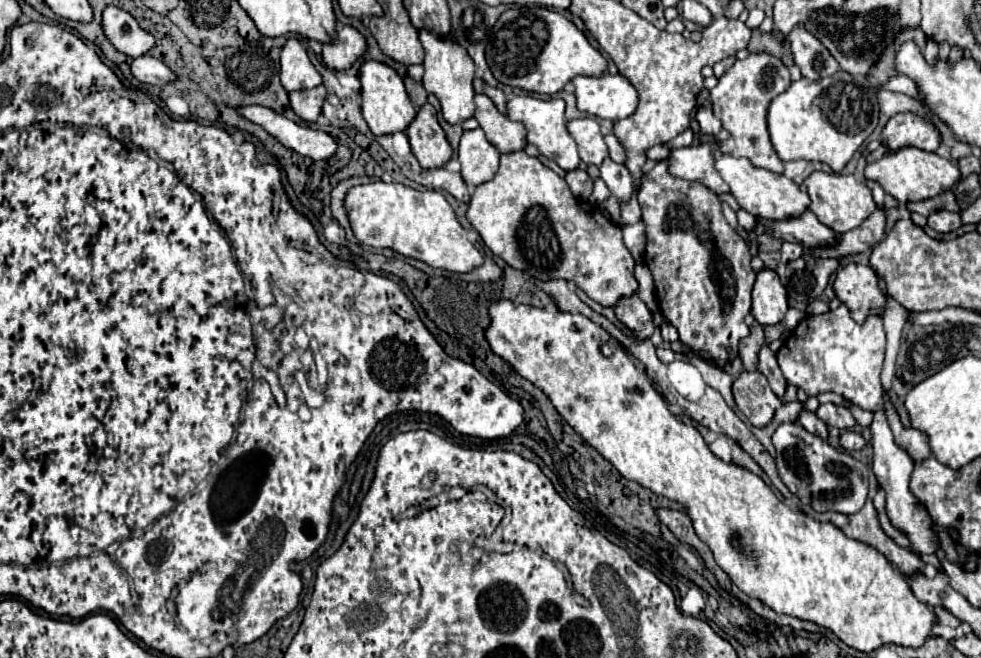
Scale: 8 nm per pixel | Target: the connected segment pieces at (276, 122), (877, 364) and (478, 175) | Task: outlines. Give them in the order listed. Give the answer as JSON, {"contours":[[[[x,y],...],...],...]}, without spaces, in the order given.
{"contours":[[[[246,106],[238,108],[238,112],[250,122],[262,126],[268,134],[272,134],[286,148],[308,156],[312,160],[326,160],[336,152],[336,140],[326,132],[316,132],[308,126],[298,126],[292,120],[274,114],[274,110],[264,106]]],[[[840,304],[840,308],[836,310],[828,310],[826,314],[820,314],[820,316],[806,316],[794,330],[792,334],[786,338],[786,342],[782,344],[782,348],[778,350],[776,354],[776,360],[778,360],[778,366],[784,374],[784,378],[788,380],[790,386],[796,386],[796,388],[802,388],[806,392],[806,396],[818,396],[822,392],[836,392],[840,396],[844,396],[846,400],[850,400],[852,404],[860,406],[862,410],[884,410],[886,412],[886,418],[888,418],[888,424],[894,432],[894,438],[896,442],[916,460],[924,460],[928,454],[930,454],[930,446],[928,446],[928,438],[926,434],[922,434],[920,430],[914,430],[914,428],[904,428],[896,410],[892,408],[890,404],[890,398],[888,394],[884,394],[882,390],[882,384],[880,384],[880,372],[882,372],[882,364],[884,364],[884,348],[886,348],[886,334],[884,334],[884,326],[882,326],[882,318],[876,316],[876,314],[870,314],[866,316],[866,320],[862,324],[858,324],[852,316],[850,316],[850,310]]],[[[480,128],[466,130],[458,146],[458,162],[462,180],[468,186],[478,186],[494,178],[498,172],[498,150],[486,140]]]]}

